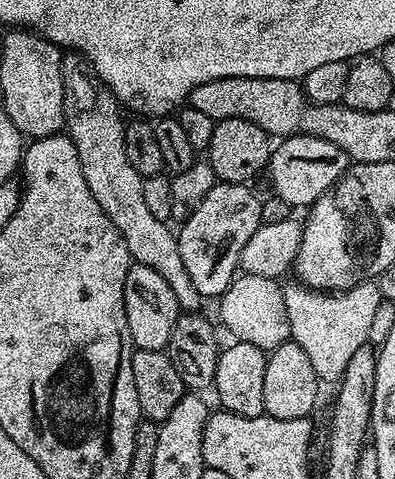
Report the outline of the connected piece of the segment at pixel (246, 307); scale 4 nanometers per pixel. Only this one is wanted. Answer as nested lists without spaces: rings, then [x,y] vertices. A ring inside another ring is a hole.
[[[239,273],[223,291],[218,303],[218,314],[222,317],[223,324],[234,333],[233,337],[237,341],[256,344],[256,348],[267,352],[291,341],[288,308],[284,308],[282,286],[275,279]]]

